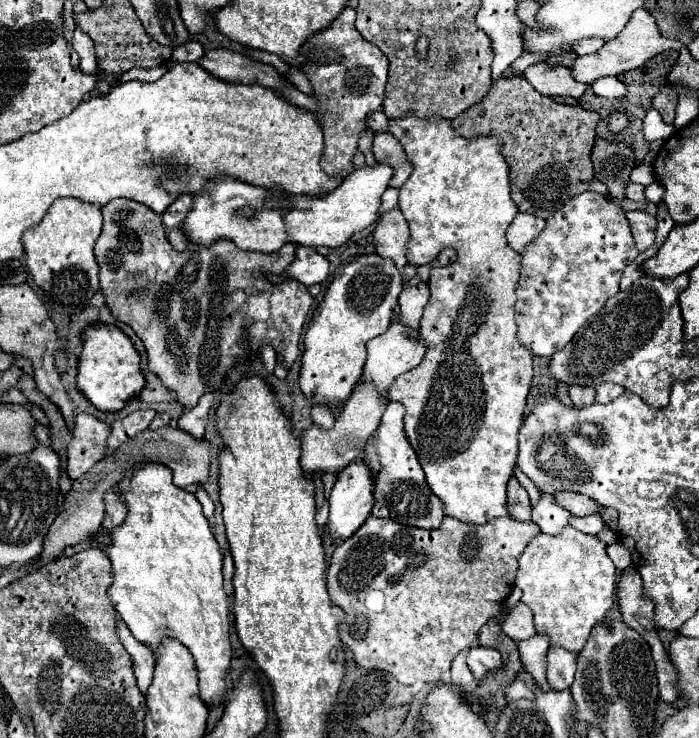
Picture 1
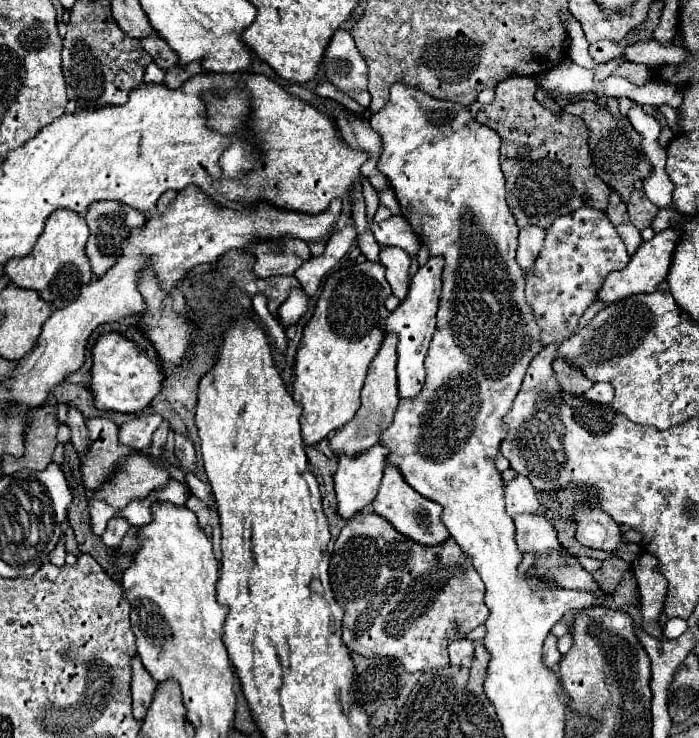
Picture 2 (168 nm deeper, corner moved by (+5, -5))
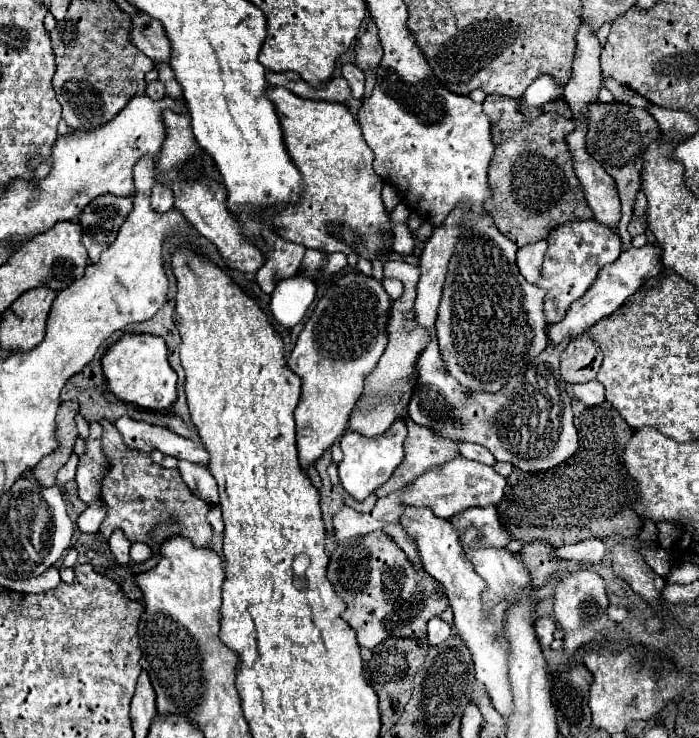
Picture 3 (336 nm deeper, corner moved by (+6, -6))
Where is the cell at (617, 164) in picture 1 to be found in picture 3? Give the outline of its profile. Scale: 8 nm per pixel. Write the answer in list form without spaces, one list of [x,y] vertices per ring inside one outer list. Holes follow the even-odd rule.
[[[592,103],[588,107],[588,133],[586,133],[586,149],[588,153],[604,167],[604,171],[616,181],[620,201],[622,201],[622,219],[618,225],[618,233],[622,239],[622,249],[628,249],[632,245],[632,237],[628,235],[626,227],[632,217],[634,199],[636,193],[642,187],[642,165],[644,165],[644,153],[650,147],[650,143],[660,139],[660,127],[658,121],[632,105],[626,103]]]

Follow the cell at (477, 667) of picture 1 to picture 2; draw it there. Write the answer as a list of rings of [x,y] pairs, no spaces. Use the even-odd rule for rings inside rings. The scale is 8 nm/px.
[[[455,638],[455,640],[449,640],[449,658],[451,658],[451,664],[461,664],[465,658],[473,658],[473,642],[467,640],[467,638]]]

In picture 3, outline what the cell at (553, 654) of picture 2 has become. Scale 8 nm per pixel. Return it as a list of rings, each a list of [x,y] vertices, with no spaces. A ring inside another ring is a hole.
[[[542,617],[538,619],[536,623],[536,635],[538,635],[538,641],[540,641],[540,647],[550,647],[552,643],[552,635],[554,635],[554,629],[556,629],[556,623],[550,619],[550,617]]]

